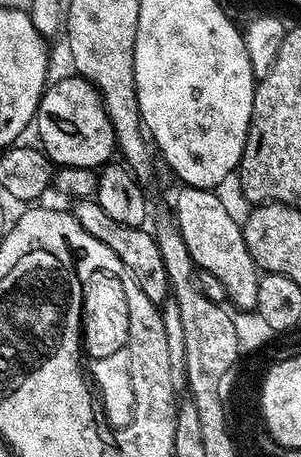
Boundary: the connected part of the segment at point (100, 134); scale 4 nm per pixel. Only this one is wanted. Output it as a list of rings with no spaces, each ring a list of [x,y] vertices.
[[[72,77],[61,78],[54,86],[53,83],[46,85],[45,92],[41,96],[41,103],[37,105],[35,130],[37,126],[38,140],[36,139],[36,141],[54,167],[74,166],[75,168],[93,170],[106,165],[110,161],[109,156],[115,152],[113,129],[105,106],[101,101],[100,92],[85,77]]]

